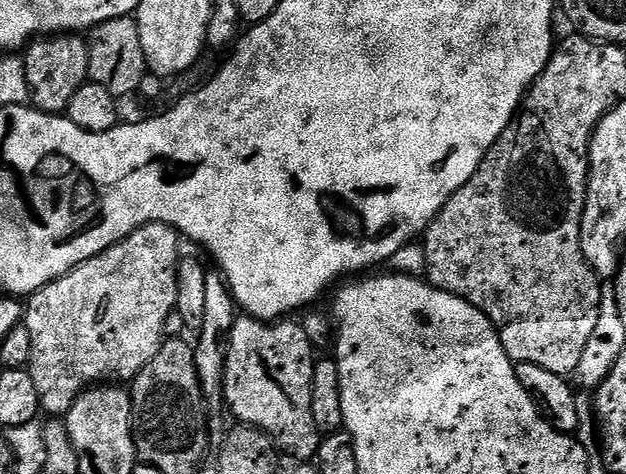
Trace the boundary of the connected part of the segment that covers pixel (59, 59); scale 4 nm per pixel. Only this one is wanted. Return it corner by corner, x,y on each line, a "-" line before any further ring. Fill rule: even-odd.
63,33
53,37
39,37
24,51
26,76
30,86
30,103
49,115
62,115
68,101
88,81
89,42
81,34

